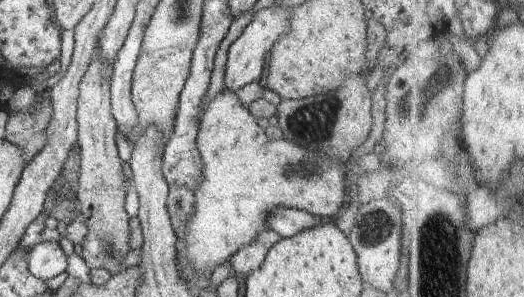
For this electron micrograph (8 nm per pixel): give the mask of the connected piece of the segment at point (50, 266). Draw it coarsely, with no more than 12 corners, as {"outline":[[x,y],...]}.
{"outline":[[57,241],[39,243],[27,256],[42,281],[65,272],[68,254]]}

